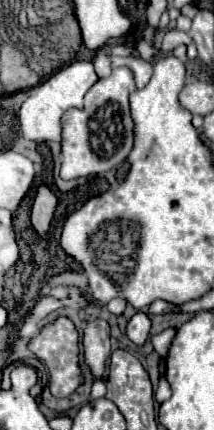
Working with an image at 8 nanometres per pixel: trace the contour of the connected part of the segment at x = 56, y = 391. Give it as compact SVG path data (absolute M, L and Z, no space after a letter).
M58 315L54 321L46 323L42 327L42 331L30 339L28 343L28 349L44 363L44 367L48 369L50 373L50 393L54 397L68 397L72 395L82 383L84 383L84 377L82 377L82 367L78 363L78 353L80 353L80 337L78 337L78 331L74 327L74 323L66 317L66 315Z

